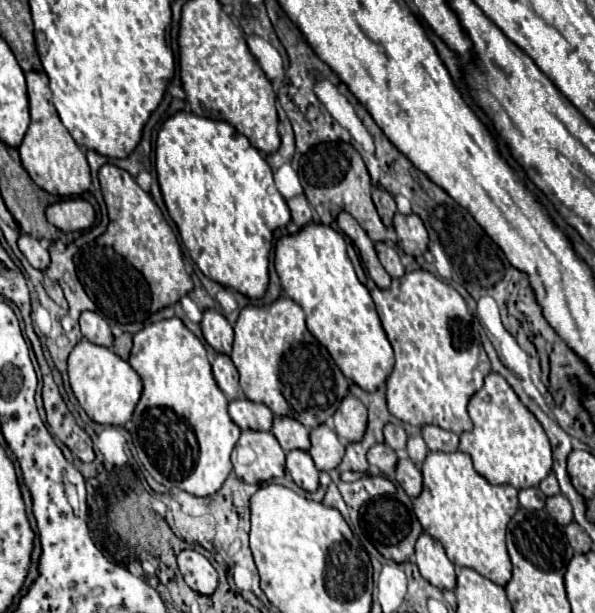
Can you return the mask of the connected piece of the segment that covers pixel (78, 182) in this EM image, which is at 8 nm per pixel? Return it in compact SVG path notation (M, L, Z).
M28 72L26 82L28 82L32 122L30 122L30 128L28 128L24 140L18 148L22 164L24 164L26 172L30 174L30 178L48 194L64 196L64 198L80 196L92 184L90 166L86 162L86 156L78 148L78 144L74 142L74 138L64 130L64 126L58 118L58 112L52 104L52 92L48 86L48 76L44 72Z

